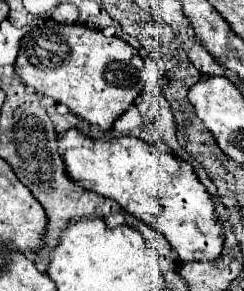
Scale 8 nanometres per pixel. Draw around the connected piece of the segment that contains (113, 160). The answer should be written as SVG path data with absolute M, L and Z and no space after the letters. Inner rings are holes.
M69 129L59 141L59 153L65 161L67 173L83 189L95 191L103 197L115 199L125 211L153 229L161 231L171 247L177 251L181 261L215 261L223 249L223 229L213 211L211 195L197 179L193 167L179 159L163 141L157 145L145 143L137 137L115 137L115 139L91 139L77 129Z

